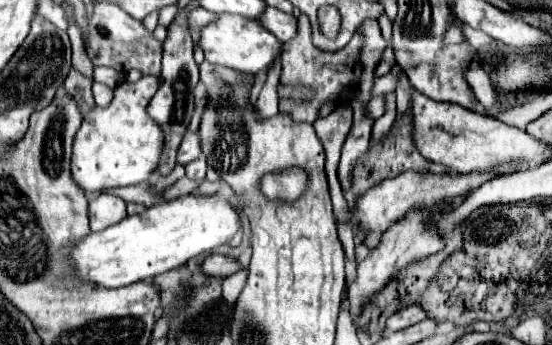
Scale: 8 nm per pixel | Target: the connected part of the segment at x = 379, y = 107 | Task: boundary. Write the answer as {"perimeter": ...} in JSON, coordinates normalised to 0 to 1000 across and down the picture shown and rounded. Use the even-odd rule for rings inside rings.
{"perimeter":[[[681,275],[681,281],[674,281],[670,299],[667,299],[667,328],[670,328],[678,345],[692,339],[692,333],[699,328],[699,275]]]}

